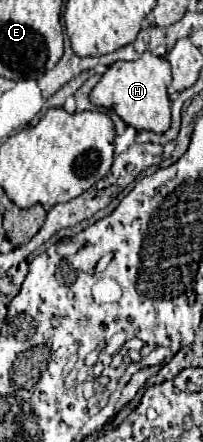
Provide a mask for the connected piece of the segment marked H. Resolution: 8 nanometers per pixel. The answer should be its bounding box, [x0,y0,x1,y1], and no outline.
[90,52,172,134]

